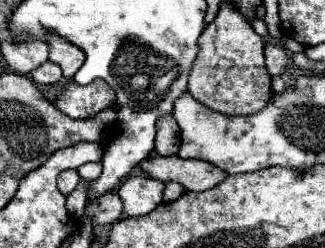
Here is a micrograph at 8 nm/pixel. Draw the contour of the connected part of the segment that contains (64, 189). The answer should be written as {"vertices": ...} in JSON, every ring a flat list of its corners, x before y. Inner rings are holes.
{"vertices":[[67,169,57,177,57,189,61,195,69,195,79,183,79,173,75,169]]}

